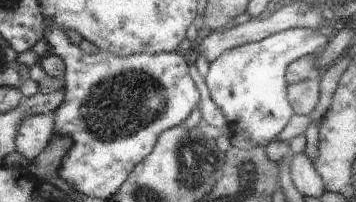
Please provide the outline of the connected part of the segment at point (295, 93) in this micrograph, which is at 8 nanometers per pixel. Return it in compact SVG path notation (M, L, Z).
M321 75L307 78L300 83L290 83L287 96L296 115L309 116L320 100Z

